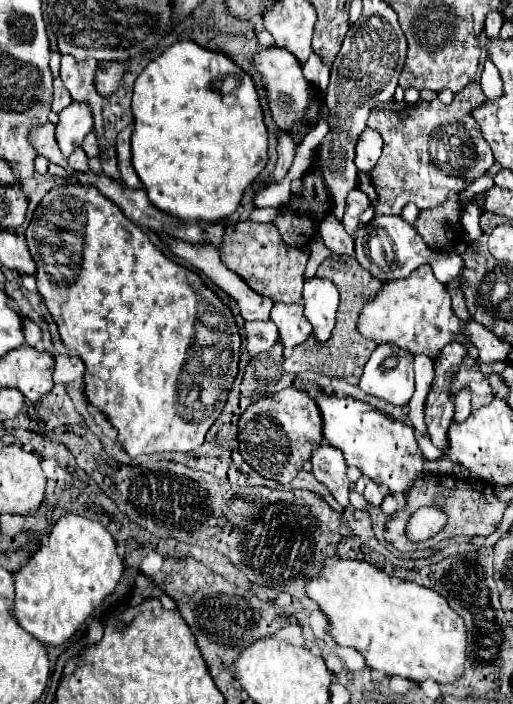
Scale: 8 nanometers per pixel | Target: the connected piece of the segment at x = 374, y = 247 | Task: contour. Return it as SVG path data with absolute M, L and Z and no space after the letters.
M380 215L380 217L374 217L368 225L360 227L356 231L356 259L364 269L372 271L372 275L384 281L406 277L420 265L430 265L440 283L456 279L458 271L462 271L462 259L456 253L448 255L442 251L432 251L422 241L418 231L410 223L406 223L402 217Z

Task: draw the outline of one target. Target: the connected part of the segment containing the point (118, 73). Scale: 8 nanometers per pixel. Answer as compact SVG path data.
M98 63L98 71L94 77L94 87L102 97L112 95L124 77L122 63Z

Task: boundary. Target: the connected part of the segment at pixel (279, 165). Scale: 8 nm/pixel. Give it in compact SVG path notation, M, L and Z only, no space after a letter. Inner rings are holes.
M280 133L278 135L278 161L276 161L276 169L274 169L274 179L280 181L286 177L292 161L294 161L294 141L290 137L290 133Z

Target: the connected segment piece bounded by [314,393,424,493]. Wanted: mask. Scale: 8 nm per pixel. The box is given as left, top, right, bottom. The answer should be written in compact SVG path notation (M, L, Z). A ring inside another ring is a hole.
M316 395L316 405L324 419L324 439L344 453L346 465L354 465L364 477L378 485L388 487L392 493L404 493L412 487L414 479L422 475L424 455L408 423L392 419L390 415L374 409L372 405L346 397L346 395Z

